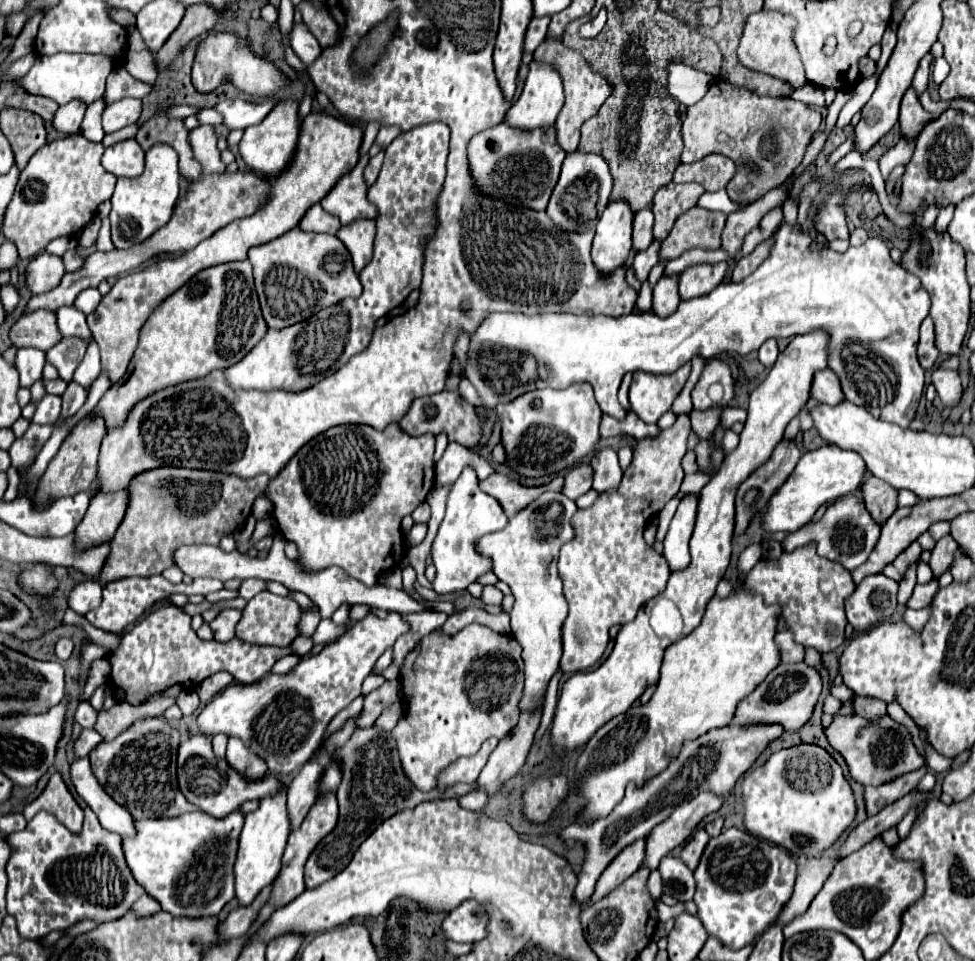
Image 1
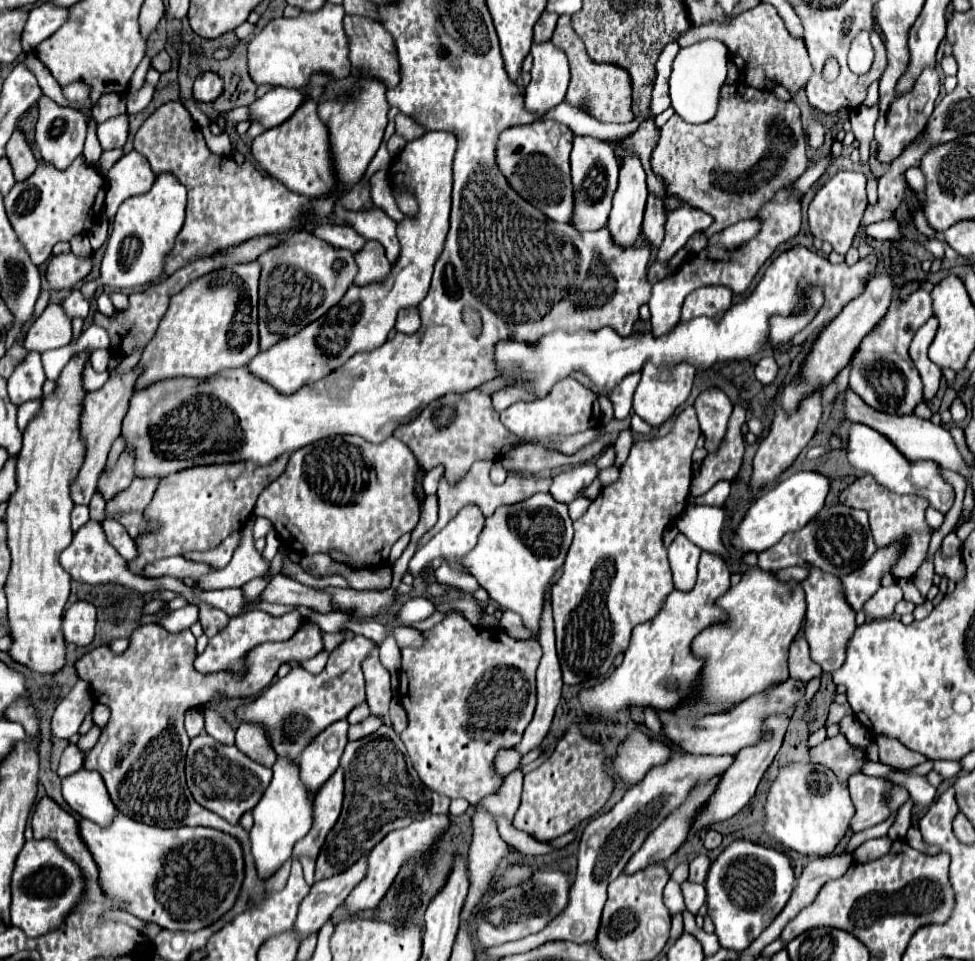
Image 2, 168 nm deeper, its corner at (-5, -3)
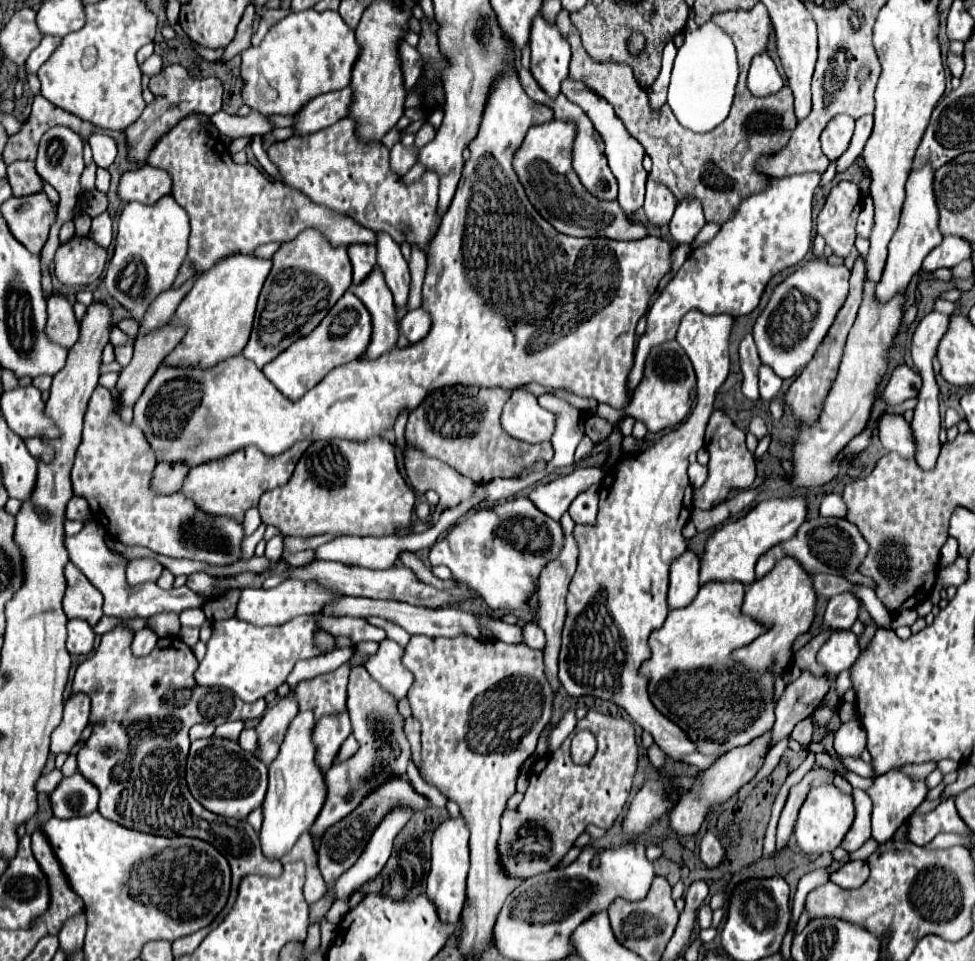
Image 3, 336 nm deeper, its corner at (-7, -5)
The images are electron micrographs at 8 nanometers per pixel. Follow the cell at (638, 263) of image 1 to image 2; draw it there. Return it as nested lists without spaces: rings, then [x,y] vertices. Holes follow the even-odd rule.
[[[679,206],[669,212],[667,216],[667,226],[665,226],[665,240],[659,246],[657,260],[667,262],[671,256],[685,246],[685,242],[695,234],[703,232],[711,226],[713,218],[701,210],[689,208],[689,206]]]

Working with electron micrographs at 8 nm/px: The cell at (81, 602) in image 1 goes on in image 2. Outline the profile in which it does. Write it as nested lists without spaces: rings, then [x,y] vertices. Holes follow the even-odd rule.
[[[75,602],[63,616],[65,642],[89,646],[95,636],[95,606],[89,602]]]

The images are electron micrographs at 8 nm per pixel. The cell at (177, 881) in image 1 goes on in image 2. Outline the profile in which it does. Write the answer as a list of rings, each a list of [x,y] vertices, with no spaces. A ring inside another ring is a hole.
[[[115,816],[109,826],[99,826],[89,820],[79,822],[83,844],[91,852],[99,868],[99,886],[107,898],[115,900],[117,908],[133,914],[143,922],[153,922],[165,930],[201,930],[219,920],[233,904],[243,882],[241,846],[229,834],[213,828],[159,828],[135,822],[127,816]]]

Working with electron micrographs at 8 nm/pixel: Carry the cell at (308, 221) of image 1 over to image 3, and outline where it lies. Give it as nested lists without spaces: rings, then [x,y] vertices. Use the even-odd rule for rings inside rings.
[[[351,244],[347,246],[349,258],[353,262],[353,282],[361,282],[375,266],[375,244]]]

